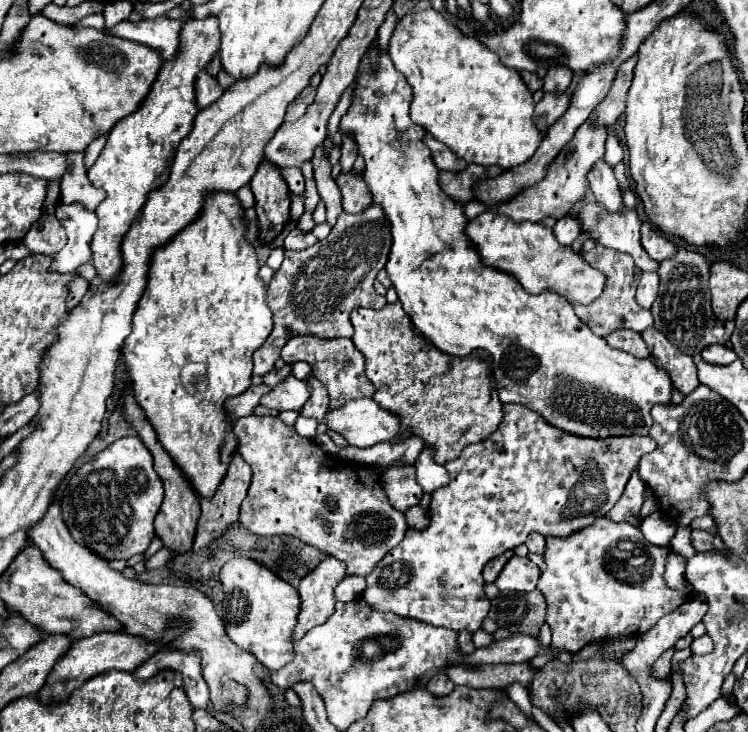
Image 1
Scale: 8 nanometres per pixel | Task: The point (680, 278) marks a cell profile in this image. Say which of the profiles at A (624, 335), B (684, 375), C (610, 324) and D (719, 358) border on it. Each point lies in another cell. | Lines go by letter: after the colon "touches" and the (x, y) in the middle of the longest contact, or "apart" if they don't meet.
A: apart
B: touches (671, 342)
C: touches (652, 317)
D: touches (711, 344)

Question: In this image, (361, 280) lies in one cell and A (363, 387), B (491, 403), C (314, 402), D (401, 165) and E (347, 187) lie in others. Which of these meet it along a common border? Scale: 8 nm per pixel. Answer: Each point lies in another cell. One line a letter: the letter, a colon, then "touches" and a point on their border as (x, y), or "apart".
A: touches (308, 335)
B: touches (365, 307)
C: apart
D: touches (388, 231)
E: touches (357, 212)

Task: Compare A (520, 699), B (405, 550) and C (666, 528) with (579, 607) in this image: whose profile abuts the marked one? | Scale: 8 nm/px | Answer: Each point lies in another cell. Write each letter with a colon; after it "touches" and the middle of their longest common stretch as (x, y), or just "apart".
A: apart
B: touches (578, 530)
C: touches (650, 542)

